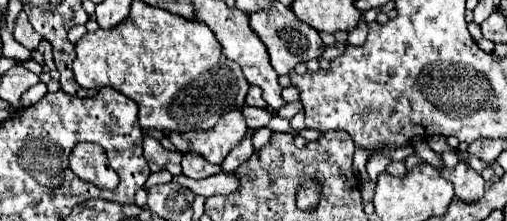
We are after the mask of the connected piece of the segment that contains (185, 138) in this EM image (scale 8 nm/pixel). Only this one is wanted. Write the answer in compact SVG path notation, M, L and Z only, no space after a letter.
M230 111L228 115L222 115L216 127L210 131L190 131L190 133L176 133L176 131L164 131L164 135L172 141L176 151L180 153L198 153L208 163L220 165L226 155L244 139L246 135L246 121L242 117L242 111Z

